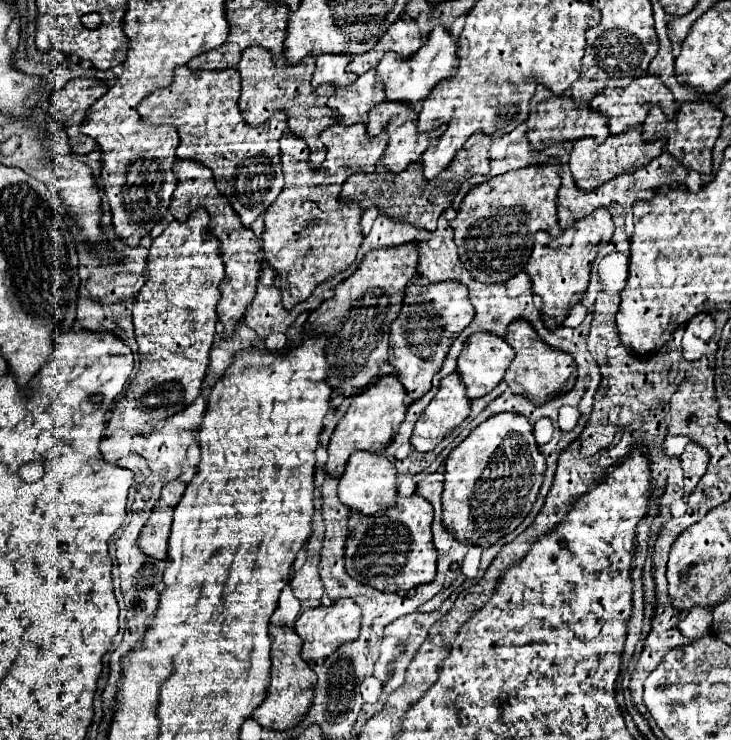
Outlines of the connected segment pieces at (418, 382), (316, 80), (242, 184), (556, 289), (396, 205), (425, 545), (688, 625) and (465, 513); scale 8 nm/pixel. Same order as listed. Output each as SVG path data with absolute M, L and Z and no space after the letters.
M458 281L408 285L402 311L390 327L390 363L410 397L408 403L418 401L424 393L430 391L432 377L442 369L452 341L468 327L472 317L474 307L468 299L468 289Z
M320 55L316 59L316 69L312 77L312 89L318 89L324 83L334 87L348 87L356 81L356 75L346 73L346 65L350 63L350 55Z
M184 65L176 69L170 87L150 93L140 103L138 113L152 125L174 125L178 129L180 145L176 157L210 167L218 191L238 213L242 225L250 227L254 219L272 205L284 185L278 141L286 129L286 115L274 113L264 125L246 125L238 106L240 82L236 69L194 73Z
M596 209L592 215L576 221L560 237L552 239L548 233L536 233L534 249L528 259L526 271L532 281L532 293L542 299L542 321L548 329L558 329L568 317L570 309L582 301L582 295L588 287L592 263L614 233L614 221L608 209Z
M412 163L412 165L408 165L406 171L402 171L398 175L356 173L352 177L348 177L348 181L342 185L340 201L342 203L350 203L350 201L358 203L362 211L368 211L368 209L376 207L380 213L384 213L388 217L394 217L396 221L404 221L404 223L416 225L420 229L434 231L438 215L452 205L452 201L456 197L454 193L458 193L458 187L460 187L460 179L452 177L452 173L448 173L448 171L438 175L434 181L424 181L422 165Z
M398 497L398 503L390 509L384 509L374 515L362 515L358 511L352 511L350 515L350 535L346 541L346 571L352 579L356 579L362 585L368 585L372 589L384 591L384 593L398 593L398 591L410 591L412 587L424 585L434 581L436 577L436 549L432 545L432 505L420 497Z
M694 607L690 609L678 623L680 633L684 637L688 637L690 641L696 641L700 637L706 637L712 629L712 611L710 609L702 609L702 607Z
M498 413L484 423L480 423L446 459L444 463L444 493L442 493L442 523L452 535L466 543L478 547L490 547L510 531L514 531L524 517L532 511L532 505L538 497L542 475L546 469L544 455L540 453L532 425L528 419L516 413Z

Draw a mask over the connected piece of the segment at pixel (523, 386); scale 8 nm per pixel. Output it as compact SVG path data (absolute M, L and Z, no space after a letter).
M518 319L518 321L510 323L504 339L516 351L516 357L504 377L504 381L508 383L512 393L528 397L534 405L542 405L544 401L550 401L556 395L562 395L574 387L576 377L578 377L574 359L568 353L556 351L556 349L548 347L546 343L542 343L542 339L536 335L536 331L532 329L532 325L528 321Z

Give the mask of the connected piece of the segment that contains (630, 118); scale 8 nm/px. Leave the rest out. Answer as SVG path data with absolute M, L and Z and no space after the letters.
M656 75L638 77L626 89L604 89L602 93L598 93L590 101L590 105L592 105L592 109L596 109L598 113L604 113L604 117L608 117L610 135L620 135L620 133L624 133L626 129L630 129L634 125L642 125L648 111L650 111L650 107L654 107L654 105L660 105L660 109L664 111L668 121L674 117L674 111L676 111L676 101L674 101L670 89Z

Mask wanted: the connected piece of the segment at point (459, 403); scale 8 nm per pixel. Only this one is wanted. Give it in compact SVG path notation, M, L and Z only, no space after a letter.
M458 373L442 379L436 397L414 425L410 443L414 451L432 451L444 437L448 437L470 415L470 399Z

